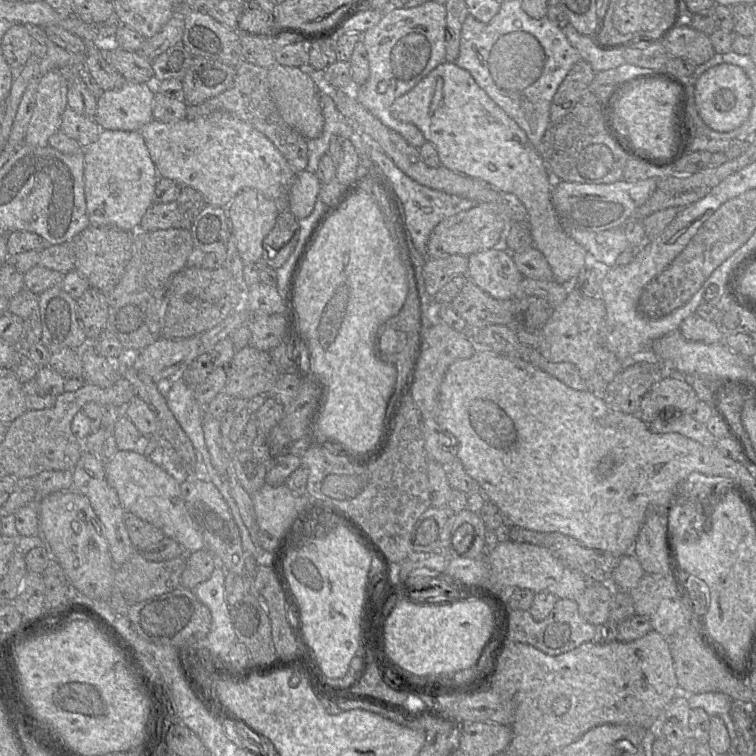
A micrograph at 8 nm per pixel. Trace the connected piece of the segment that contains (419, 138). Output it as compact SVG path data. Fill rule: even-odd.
M426 2L420 6L402 9L389 8L384 12L381 21L362 34L365 45L370 75L366 83L352 89L355 98L385 126L402 135L405 140L416 148L420 148L426 139L423 133L412 123L402 122L394 118L390 107L396 98L410 91L418 82L426 77L438 65L445 62L446 54L446 8L445 5L435 2Z

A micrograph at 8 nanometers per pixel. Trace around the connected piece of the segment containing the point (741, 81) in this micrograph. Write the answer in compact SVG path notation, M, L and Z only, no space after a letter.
M721 63L709 68L695 84L695 104L704 123L718 132L730 132L749 117L753 105L753 87L746 72L738 65Z

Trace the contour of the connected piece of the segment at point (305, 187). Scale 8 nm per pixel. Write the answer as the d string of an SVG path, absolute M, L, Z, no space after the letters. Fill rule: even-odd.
M307 170L296 173L288 193L288 210L300 220L314 209L321 183L314 173Z

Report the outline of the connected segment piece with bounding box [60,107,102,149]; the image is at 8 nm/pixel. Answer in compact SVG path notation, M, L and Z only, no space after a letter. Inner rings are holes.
M69 107L63 112L60 130L76 140L83 149L97 141L102 132L94 119L80 115Z

